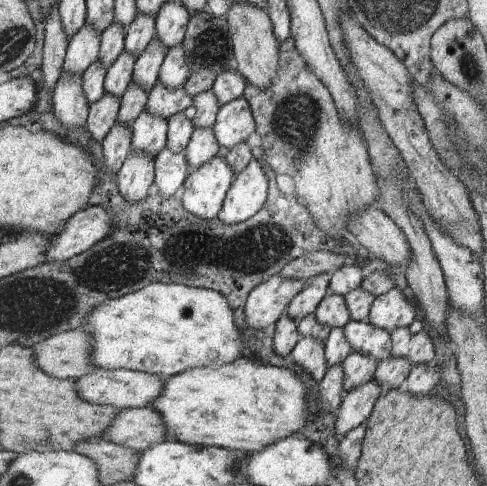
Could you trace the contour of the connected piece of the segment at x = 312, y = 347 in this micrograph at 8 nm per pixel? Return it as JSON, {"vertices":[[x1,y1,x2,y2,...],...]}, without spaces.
{"vertices":[[310,336,301,337,289,355,294,360,294,364,304,368,316,382,320,382,324,378,328,366,326,358,324,358,322,341,310,338]]}

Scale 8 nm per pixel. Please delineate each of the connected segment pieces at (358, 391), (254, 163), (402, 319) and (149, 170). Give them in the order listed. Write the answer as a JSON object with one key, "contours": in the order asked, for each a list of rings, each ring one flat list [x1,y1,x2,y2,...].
{"contours":[[[374,378,354,390,344,394,340,403,340,412,335,422,335,430,339,439,343,438,346,432,360,426,371,415,372,409,378,396,383,392,382,386,374,382]],[[252,158,227,191,226,202,217,218,224,224,238,224,254,216,266,202,268,178,256,158]],[[392,287,372,303,367,322,374,328,392,332,398,326,409,326,416,316,417,304]],[[131,150,117,172,118,190,128,202,144,200,154,186,155,157]]]}

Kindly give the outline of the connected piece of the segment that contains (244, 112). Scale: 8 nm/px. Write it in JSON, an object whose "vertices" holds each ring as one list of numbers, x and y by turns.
{"vertices":[[240,96,218,109,213,124,214,136,219,146,232,150,236,144,246,142,257,126,250,104,244,96]]}

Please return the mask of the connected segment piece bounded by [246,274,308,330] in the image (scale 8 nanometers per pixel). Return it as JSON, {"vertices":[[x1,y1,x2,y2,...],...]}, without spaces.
{"vertices":[[276,274,256,287,246,302,246,324,250,328,269,328,282,318,290,301,306,285,308,280,292,280]]}

